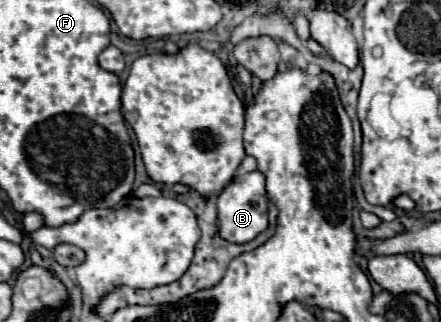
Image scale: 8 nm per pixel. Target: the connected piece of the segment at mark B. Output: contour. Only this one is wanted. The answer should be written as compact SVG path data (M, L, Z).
M246 172L240 178L232 180L224 192L218 196L218 230L220 236L234 244L246 244L254 240L260 232L268 228L268 200L264 190L262 172Z

